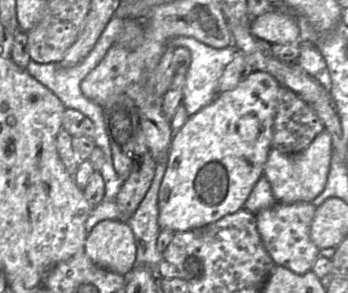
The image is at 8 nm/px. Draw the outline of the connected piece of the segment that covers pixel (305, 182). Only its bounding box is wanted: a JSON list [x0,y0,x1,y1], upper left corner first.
[264,130,332,204]

